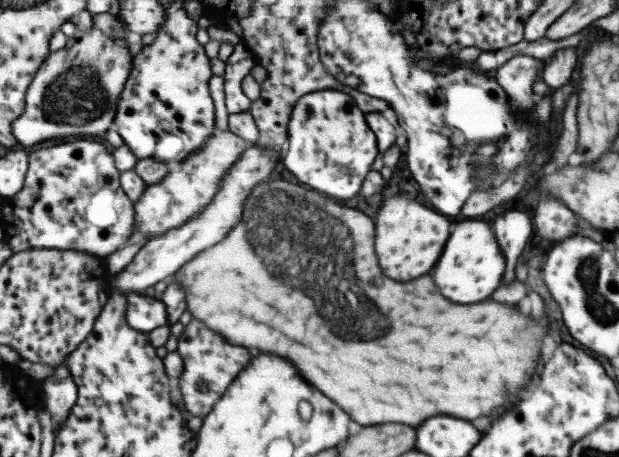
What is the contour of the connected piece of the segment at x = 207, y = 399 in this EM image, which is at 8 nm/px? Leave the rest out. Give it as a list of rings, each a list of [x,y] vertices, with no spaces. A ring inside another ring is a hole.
[[[192,320],[186,326],[179,337],[179,350],[184,369],[180,375],[180,393],[182,394],[182,406],[188,412],[189,417],[199,416],[204,418],[214,405],[224,396],[232,381],[245,368],[250,366],[256,352],[248,347],[232,344],[222,334],[216,334],[201,320]],[[205,382],[208,390],[200,391],[200,384]]]

